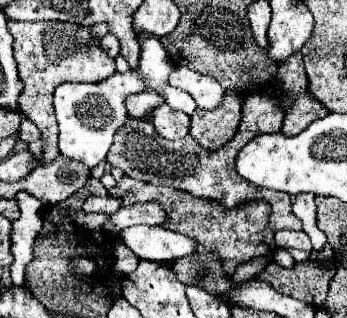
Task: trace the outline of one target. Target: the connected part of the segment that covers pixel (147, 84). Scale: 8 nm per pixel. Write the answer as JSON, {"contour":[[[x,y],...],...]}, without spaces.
{"contour":[[[140,31],[136,37],[140,43],[140,59],[138,59],[140,63],[136,69],[130,69],[126,73],[116,71],[112,77],[100,83],[62,83],[56,87],[54,109],[60,125],[60,155],[72,161],[80,161],[88,169],[94,169],[100,161],[104,161],[114,141],[116,129],[125,123],[128,117],[125,108],[126,95],[140,91],[154,91],[166,101],[166,105],[170,105],[176,111],[182,111],[190,116],[196,109],[196,103],[188,93],[168,85],[172,61],[160,39],[146,31]]]}

